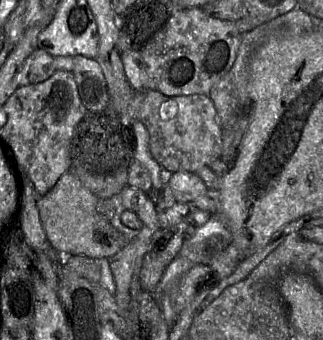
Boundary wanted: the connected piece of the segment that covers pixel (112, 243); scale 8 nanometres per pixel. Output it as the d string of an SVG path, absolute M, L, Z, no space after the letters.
M70 170L38 202L40 220L52 248L63 256L83 255L111 258L129 241L111 222L97 211L99 198L89 191Z

